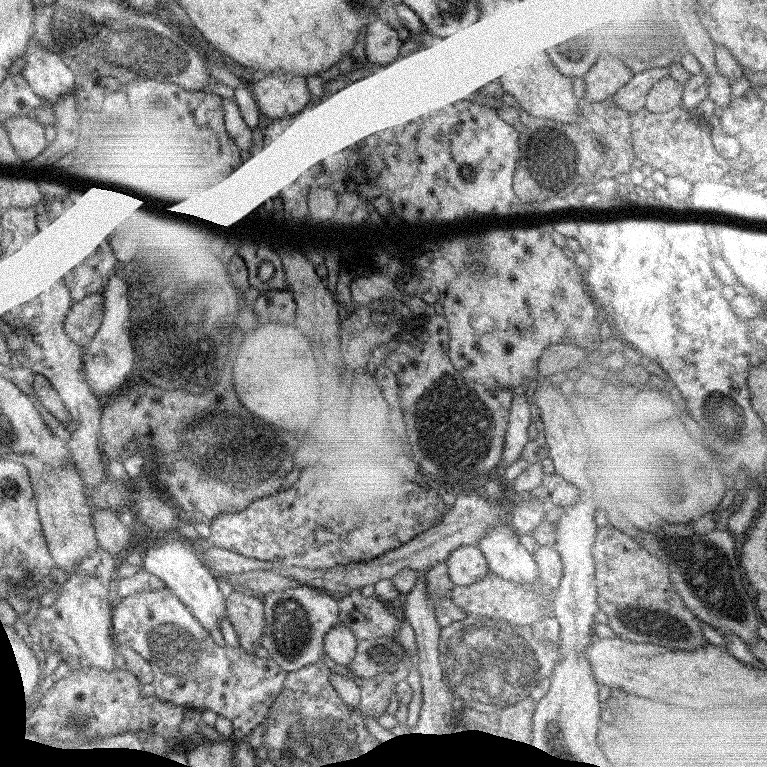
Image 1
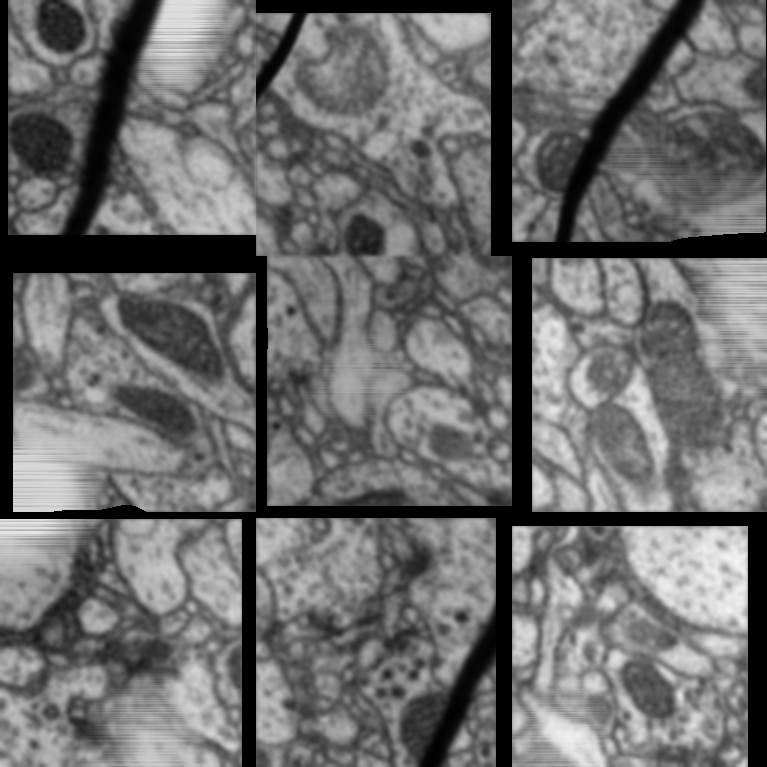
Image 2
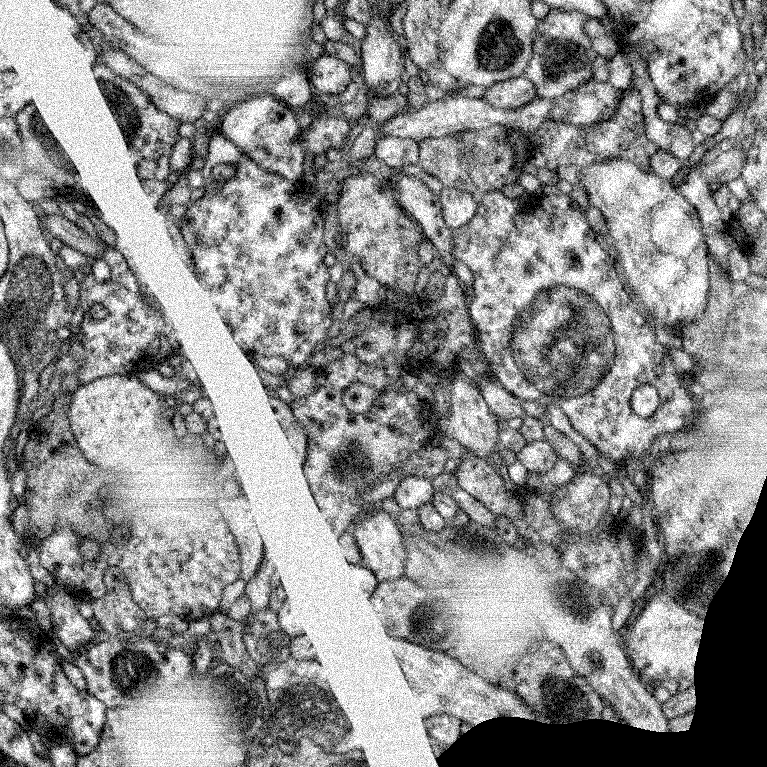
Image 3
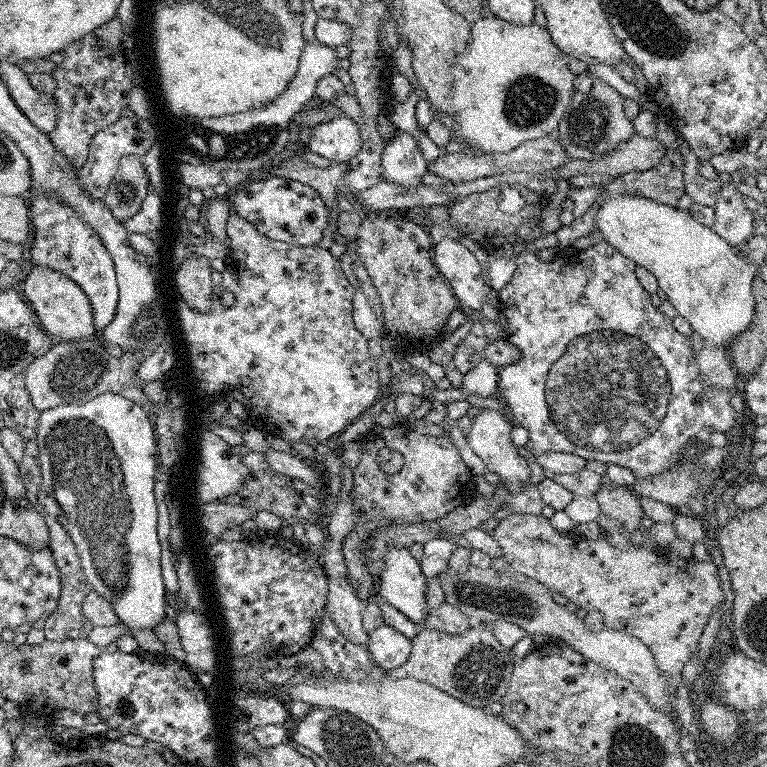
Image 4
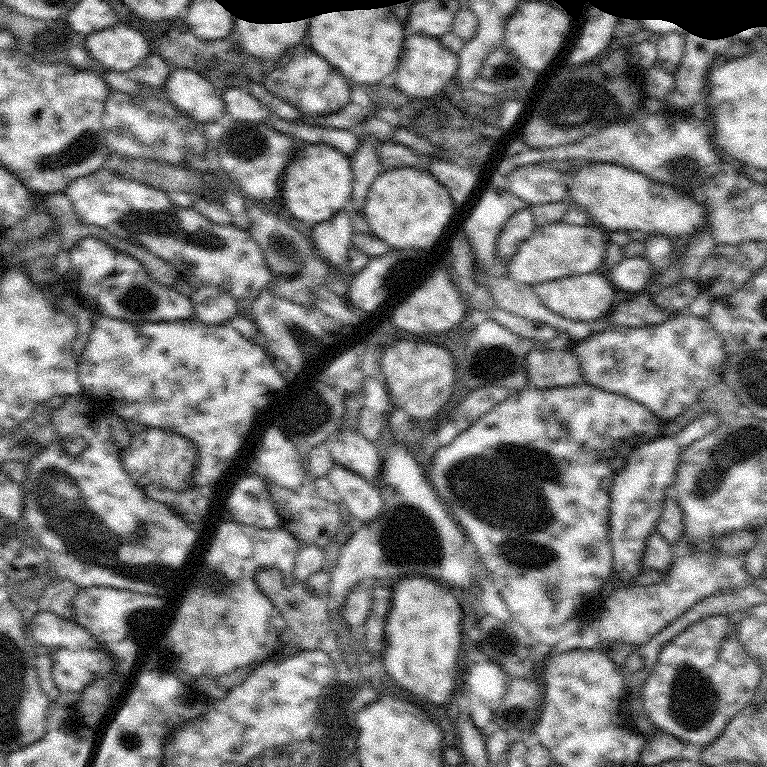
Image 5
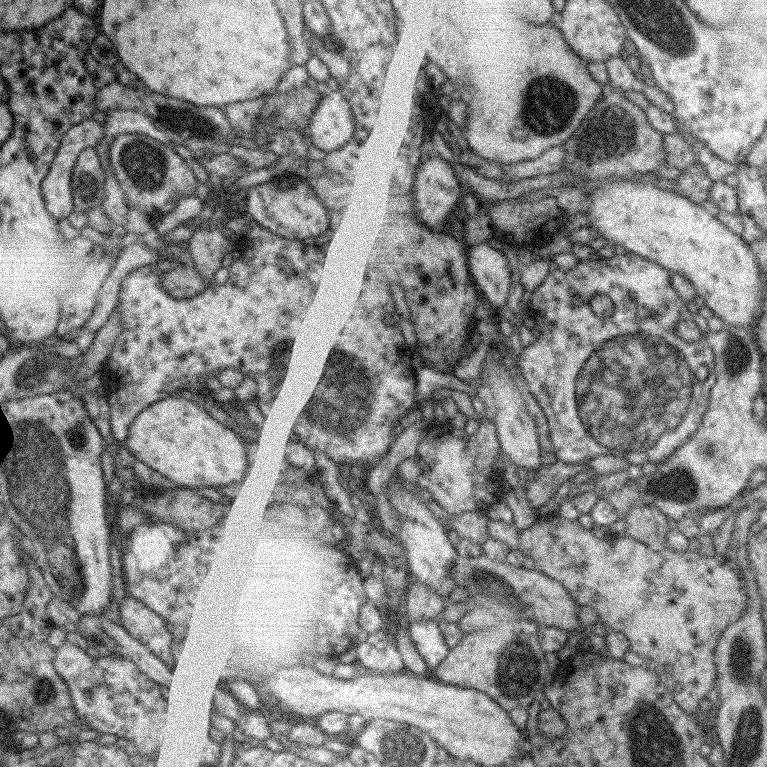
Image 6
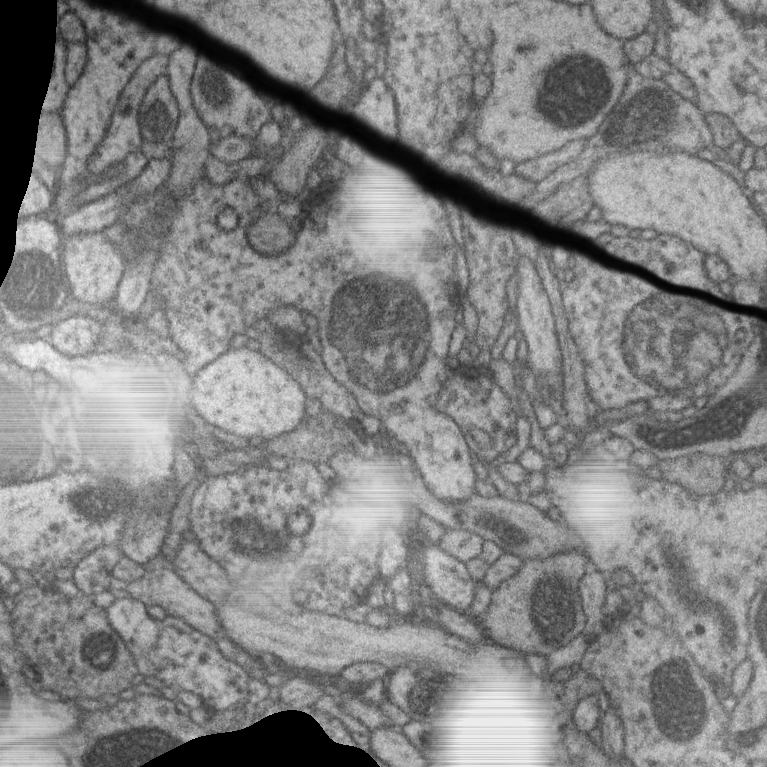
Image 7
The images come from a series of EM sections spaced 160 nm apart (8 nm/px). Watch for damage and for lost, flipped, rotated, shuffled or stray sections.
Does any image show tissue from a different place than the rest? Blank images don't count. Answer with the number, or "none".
5

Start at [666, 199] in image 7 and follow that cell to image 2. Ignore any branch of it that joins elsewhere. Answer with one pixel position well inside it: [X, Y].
[205, 197]

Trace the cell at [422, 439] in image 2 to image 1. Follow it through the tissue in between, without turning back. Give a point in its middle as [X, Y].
[190, 671]

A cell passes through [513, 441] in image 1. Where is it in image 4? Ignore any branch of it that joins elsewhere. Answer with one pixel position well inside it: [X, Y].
[437, 552]

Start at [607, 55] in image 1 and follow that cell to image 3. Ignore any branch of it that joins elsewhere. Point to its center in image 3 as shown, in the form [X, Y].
[513, 94]

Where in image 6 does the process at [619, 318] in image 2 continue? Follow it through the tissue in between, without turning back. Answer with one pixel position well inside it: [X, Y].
[51, 90]

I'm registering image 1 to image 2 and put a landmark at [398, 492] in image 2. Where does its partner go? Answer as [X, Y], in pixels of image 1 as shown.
[114, 698]

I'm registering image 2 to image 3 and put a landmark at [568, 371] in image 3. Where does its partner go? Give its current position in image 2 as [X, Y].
[354, 99]

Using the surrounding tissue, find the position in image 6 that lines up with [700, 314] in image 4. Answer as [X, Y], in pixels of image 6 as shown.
[728, 319]

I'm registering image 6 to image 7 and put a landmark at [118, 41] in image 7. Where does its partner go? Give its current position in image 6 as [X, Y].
[38, 112]

